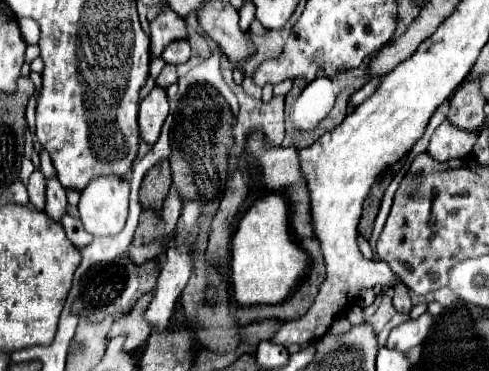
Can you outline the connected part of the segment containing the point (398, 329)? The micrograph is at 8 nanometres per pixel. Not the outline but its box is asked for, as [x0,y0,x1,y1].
[385,312,433,354]

